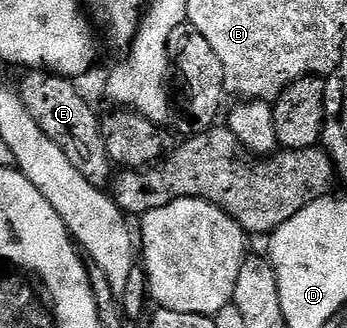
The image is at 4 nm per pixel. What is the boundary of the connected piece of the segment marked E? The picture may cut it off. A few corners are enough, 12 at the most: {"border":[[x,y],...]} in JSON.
{"border":[[29,70],[19,93],[67,160],[104,187],[99,114],[70,79]]}

